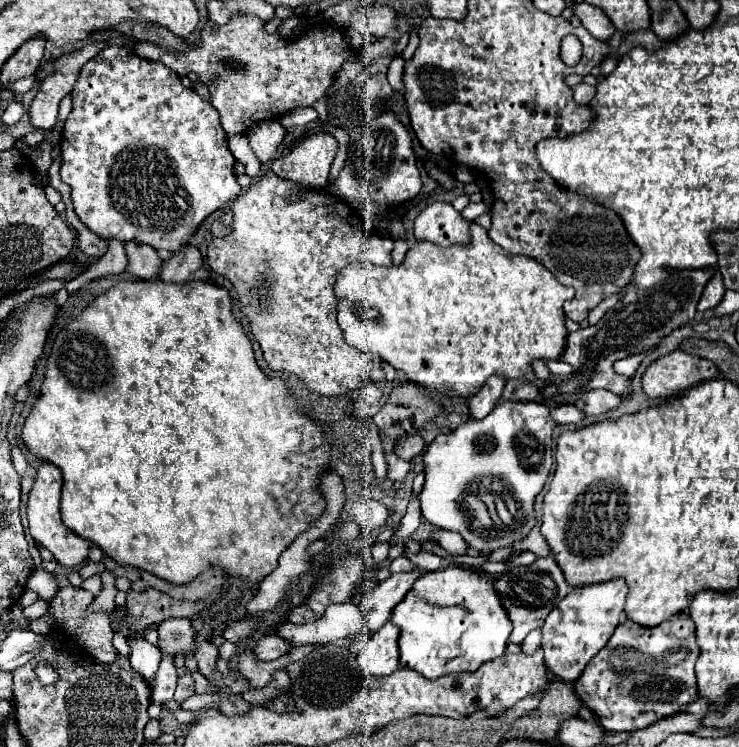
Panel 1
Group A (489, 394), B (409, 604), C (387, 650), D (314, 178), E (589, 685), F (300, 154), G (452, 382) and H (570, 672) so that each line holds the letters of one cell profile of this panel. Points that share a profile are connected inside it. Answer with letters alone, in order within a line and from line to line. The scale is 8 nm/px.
A
B
C
D F
E
G
H

